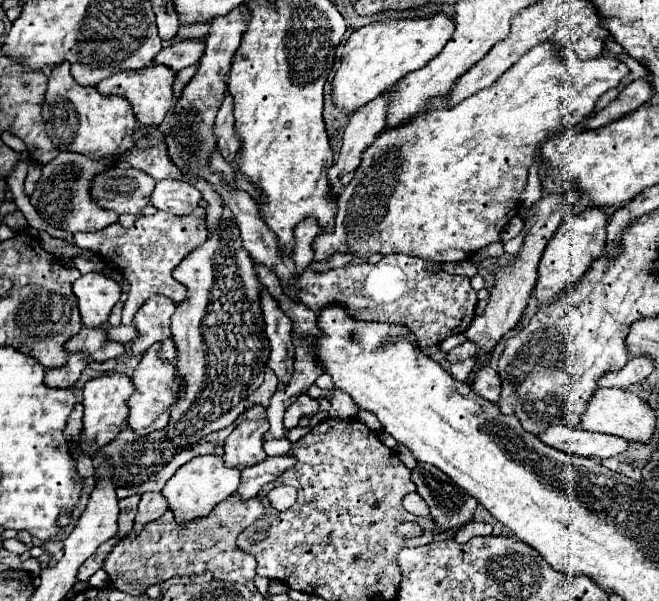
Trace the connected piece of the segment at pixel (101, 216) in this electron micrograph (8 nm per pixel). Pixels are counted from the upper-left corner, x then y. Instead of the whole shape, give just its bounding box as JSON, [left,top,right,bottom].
[30,152,126,232]

